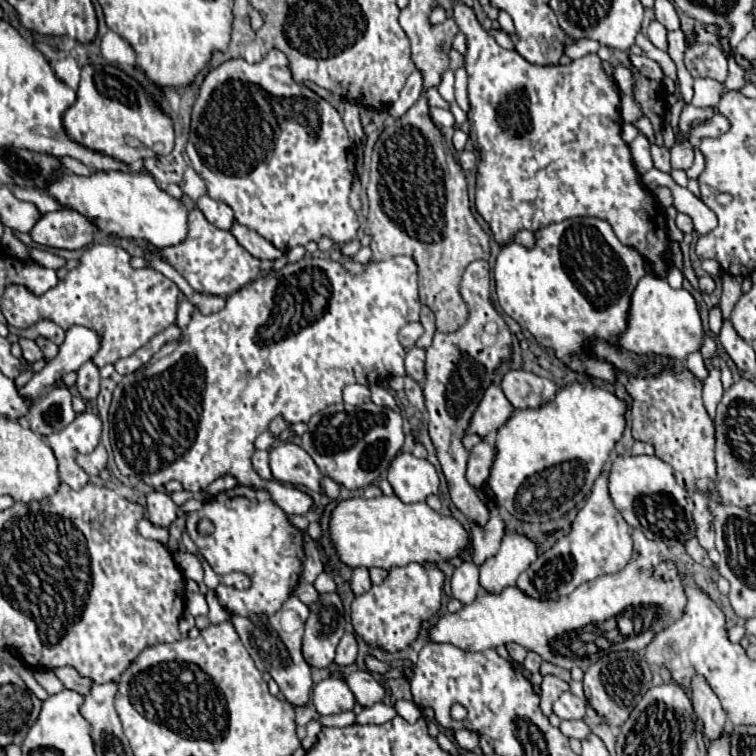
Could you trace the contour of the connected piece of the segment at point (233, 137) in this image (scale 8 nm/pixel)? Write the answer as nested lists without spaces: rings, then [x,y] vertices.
[[[272,49],[254,65],[230,59],[206,75],[194,103],[186,153],[194,171],[206,181],[208,195],[230,205],[240,225],[260,233],[276,249],[286,253],[296,245],[320,241],[320,237],[330,237],[338,245],[356,239],[358,215],[348,203],[356,163],[352,141],[340,113],[292,79],[290,63],[282,51]]]

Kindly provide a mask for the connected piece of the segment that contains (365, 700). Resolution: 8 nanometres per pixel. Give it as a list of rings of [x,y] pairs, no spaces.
[[[356,671],[348,675],[346,683],[362,707],[372,707],[384,699],[384,687],[368,671]]]

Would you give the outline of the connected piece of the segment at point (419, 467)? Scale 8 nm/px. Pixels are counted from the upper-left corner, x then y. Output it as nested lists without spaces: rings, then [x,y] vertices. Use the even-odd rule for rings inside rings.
[[[412,453],[396,455],[388,469],[388,481],[404,503],[424,501],[428,495],[438,493],[440,487],[434,465],[426,459],[416,459]]]

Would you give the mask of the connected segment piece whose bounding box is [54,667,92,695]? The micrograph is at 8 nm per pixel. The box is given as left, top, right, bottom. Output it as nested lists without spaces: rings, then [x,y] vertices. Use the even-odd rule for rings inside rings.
[[[58,667],[58,669],[54,669],[54,675],[64,683],[66,689],[78,691],[82,695],[86,695],[90,691],[92,681],[88,677],[82,677],[74,667]]]

